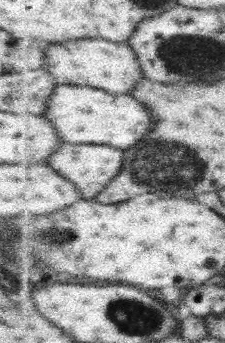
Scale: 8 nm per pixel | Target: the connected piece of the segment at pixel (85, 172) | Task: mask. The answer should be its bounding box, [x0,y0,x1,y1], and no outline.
[45,142,126,200]

